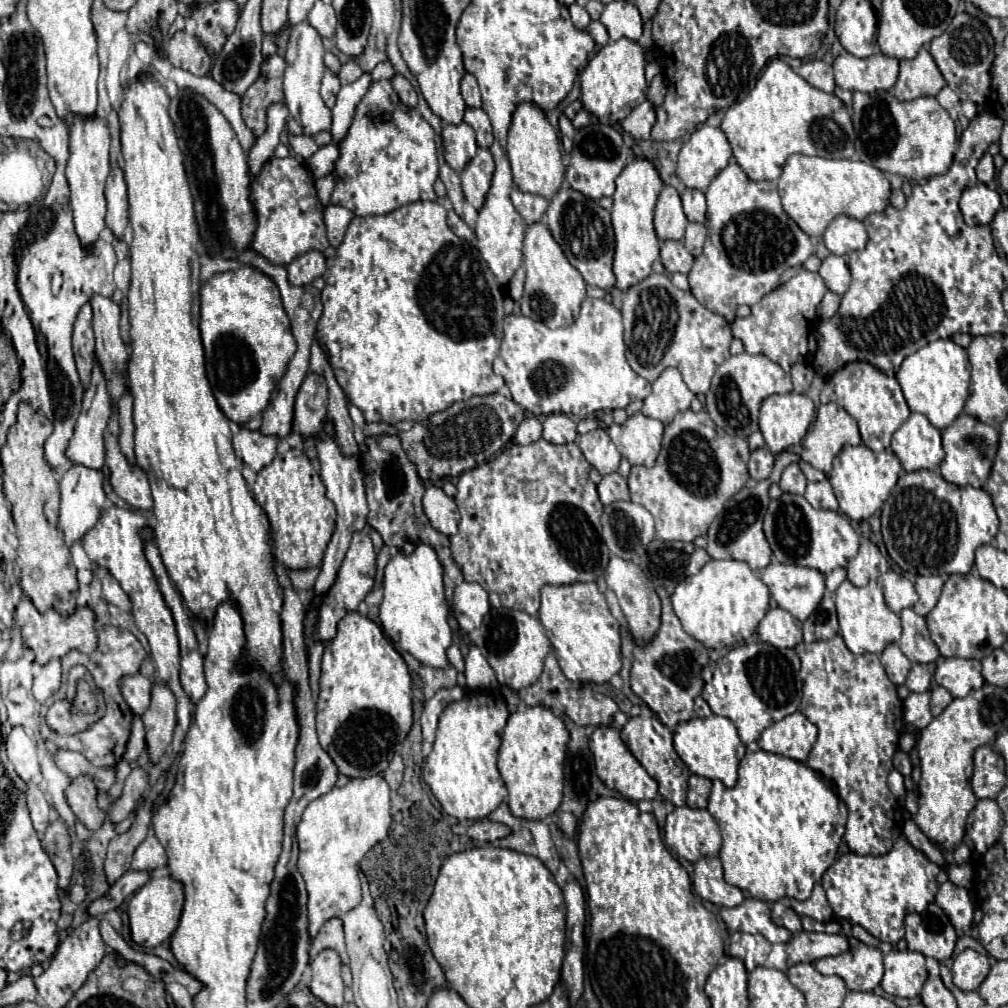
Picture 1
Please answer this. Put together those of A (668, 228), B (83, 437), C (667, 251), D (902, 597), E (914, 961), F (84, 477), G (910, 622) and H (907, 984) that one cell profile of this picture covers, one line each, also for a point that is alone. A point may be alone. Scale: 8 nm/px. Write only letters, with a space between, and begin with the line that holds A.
A
B
C
D
E H
F
G

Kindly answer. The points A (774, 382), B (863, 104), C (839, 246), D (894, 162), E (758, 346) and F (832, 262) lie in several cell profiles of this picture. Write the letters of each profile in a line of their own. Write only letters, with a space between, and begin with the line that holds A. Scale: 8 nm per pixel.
A
B D
C
E
F

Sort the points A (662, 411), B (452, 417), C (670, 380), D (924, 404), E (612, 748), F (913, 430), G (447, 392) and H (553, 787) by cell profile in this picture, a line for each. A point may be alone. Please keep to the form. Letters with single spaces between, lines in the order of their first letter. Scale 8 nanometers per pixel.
A C
B
D
E
F
G
H

